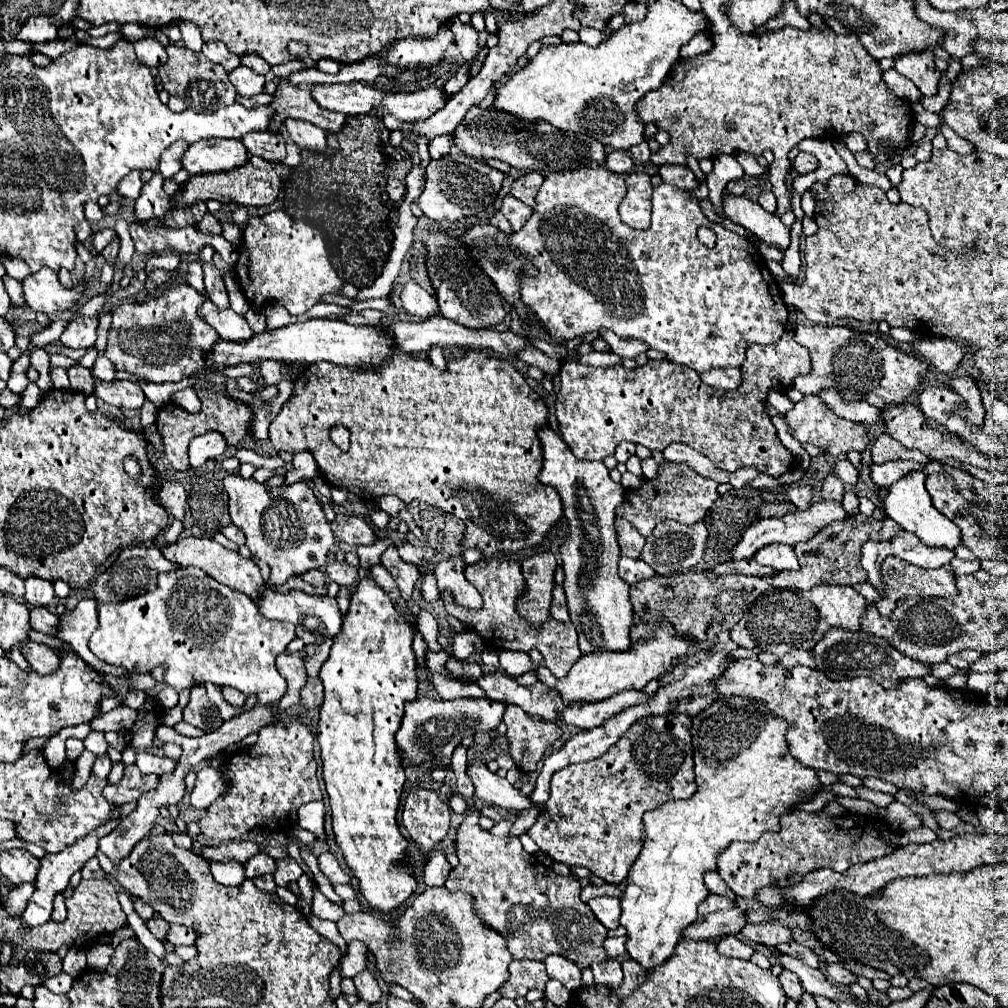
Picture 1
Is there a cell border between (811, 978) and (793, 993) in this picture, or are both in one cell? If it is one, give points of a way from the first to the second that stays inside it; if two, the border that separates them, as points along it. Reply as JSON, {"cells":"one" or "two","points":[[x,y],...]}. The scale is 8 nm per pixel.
{"cells":"two","points":[[783,969],[793,971],[794,973],[796,973],[796,975],[798,975],[800,981],[802,982],[802,987],[805,989],[805,992]]}

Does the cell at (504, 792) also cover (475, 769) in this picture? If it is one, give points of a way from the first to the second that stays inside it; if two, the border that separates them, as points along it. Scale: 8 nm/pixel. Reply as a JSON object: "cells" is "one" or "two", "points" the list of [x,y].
{"cells":"one","points":[[490,782]]}

